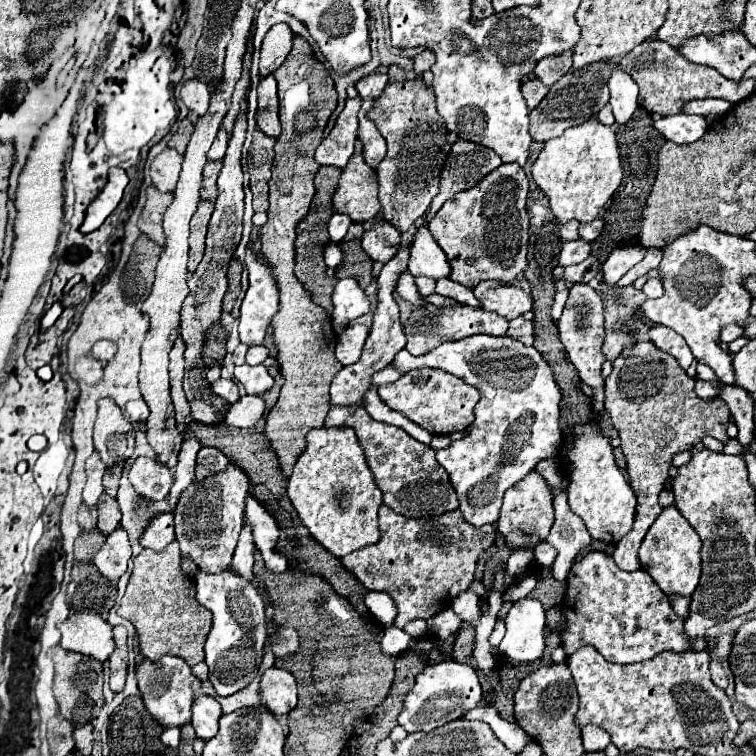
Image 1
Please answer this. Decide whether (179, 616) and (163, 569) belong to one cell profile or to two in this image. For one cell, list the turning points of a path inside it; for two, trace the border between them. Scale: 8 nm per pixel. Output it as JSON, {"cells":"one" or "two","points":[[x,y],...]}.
{"cells":"one","points":[[175,607]]}

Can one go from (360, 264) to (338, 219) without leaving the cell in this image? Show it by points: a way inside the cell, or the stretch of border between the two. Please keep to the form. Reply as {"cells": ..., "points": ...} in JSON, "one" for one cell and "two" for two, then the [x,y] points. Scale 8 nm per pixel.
{"cells":"two","points":[[341,241],[343,241],[343,238],[347,235],[349,226],[351,226],[352,222]]}

